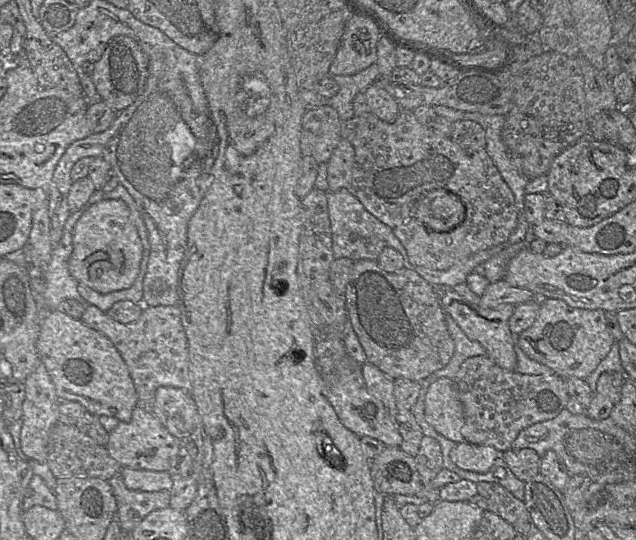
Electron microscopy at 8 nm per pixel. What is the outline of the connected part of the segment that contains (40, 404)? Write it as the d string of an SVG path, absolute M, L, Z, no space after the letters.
M42 363L25 379L24 386L25 399L22 404L20 431L21 451L28 459L44 463L46 462L48 437L51 429L57 423L57 407L60 400L57 397L54 383Z

